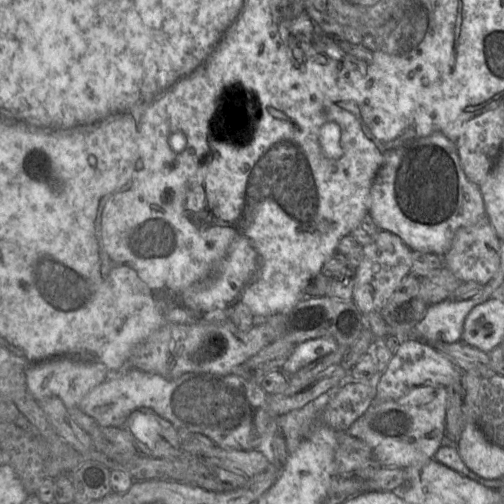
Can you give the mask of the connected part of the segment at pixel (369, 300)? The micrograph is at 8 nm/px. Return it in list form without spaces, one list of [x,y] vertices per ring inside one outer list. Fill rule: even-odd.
[[[380,230],[372,243],[363,246],[363,259],[356,268],[352,300],[364,315],[380,312],[411,271],[412,250],[396,234]]]

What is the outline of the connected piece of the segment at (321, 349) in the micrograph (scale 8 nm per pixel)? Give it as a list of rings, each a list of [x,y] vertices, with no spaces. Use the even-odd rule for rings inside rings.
[[[320,337],[306,340],[294,347],[281,370],[285,374],[294,374],[309,363],[326,356],[338,349],[333,337]]]

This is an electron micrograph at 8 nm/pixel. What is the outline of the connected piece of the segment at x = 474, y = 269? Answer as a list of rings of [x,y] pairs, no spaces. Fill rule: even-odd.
[[[485,216],[478,223],[460,227],[452,240],[448,252],[443,256],[445,266],[461,281],[474,281],[487,284],[494,276],[500,264],[500,239]]]

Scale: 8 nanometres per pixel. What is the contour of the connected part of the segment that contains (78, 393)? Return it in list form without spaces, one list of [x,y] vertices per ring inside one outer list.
[[[52,358],[27,365],[26,389],[32,397],[41,400],[57,396],[67,409],[79,406],[81,400],[96,386],[106,380],[113,369],[101,362],[81,362],[76,359]]]

